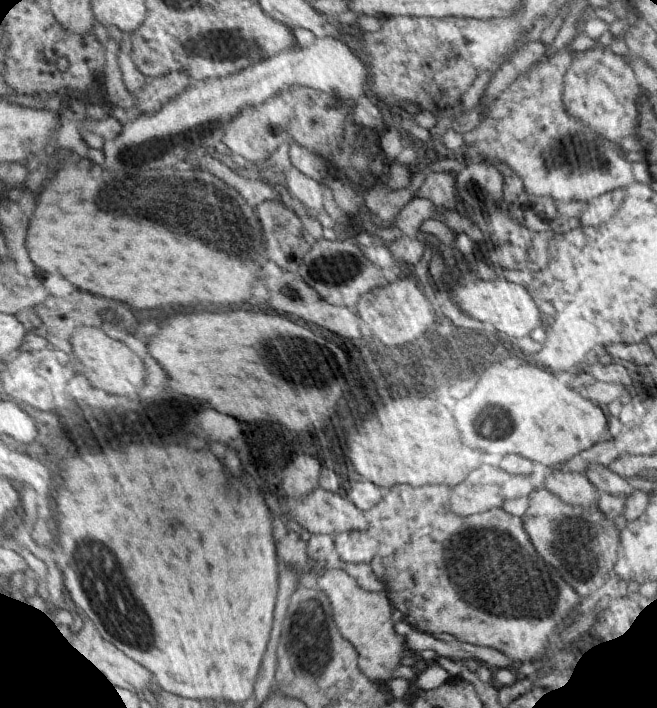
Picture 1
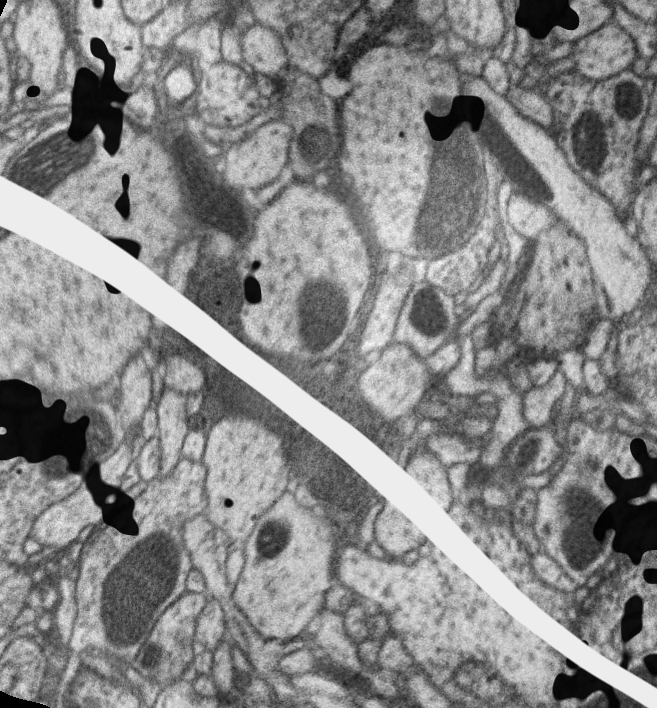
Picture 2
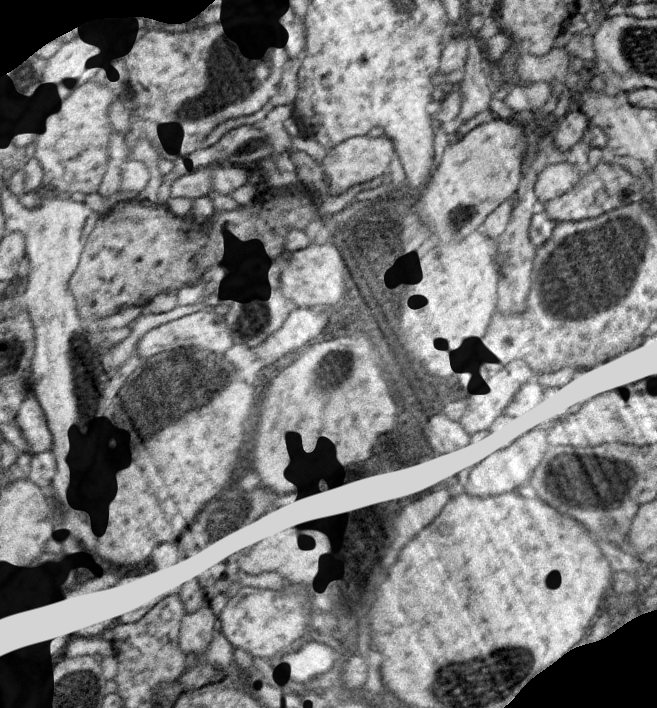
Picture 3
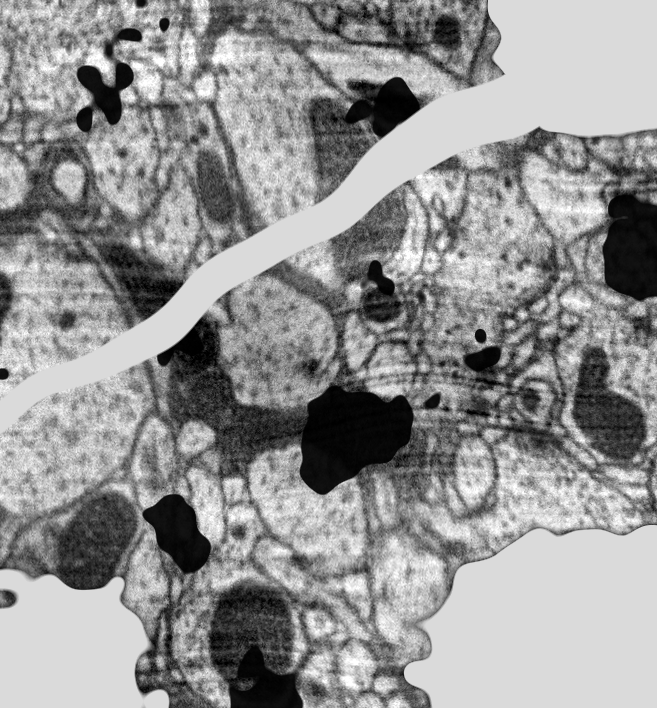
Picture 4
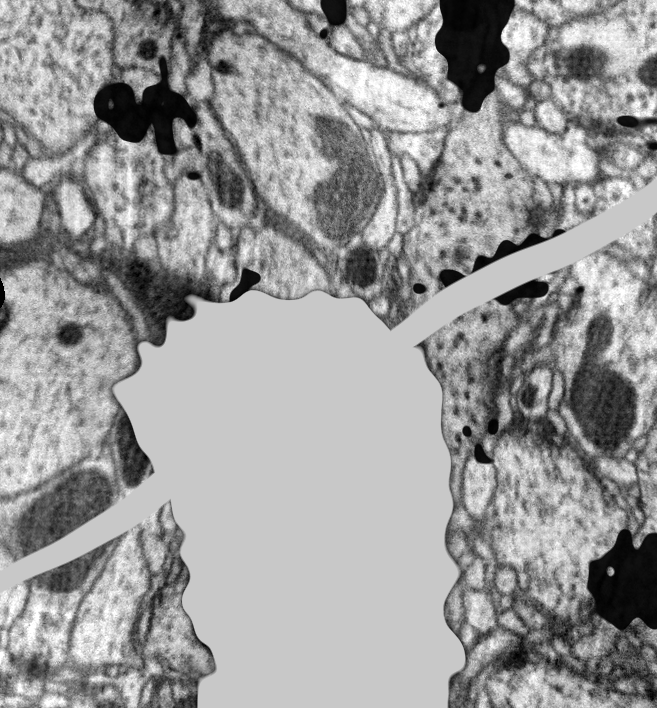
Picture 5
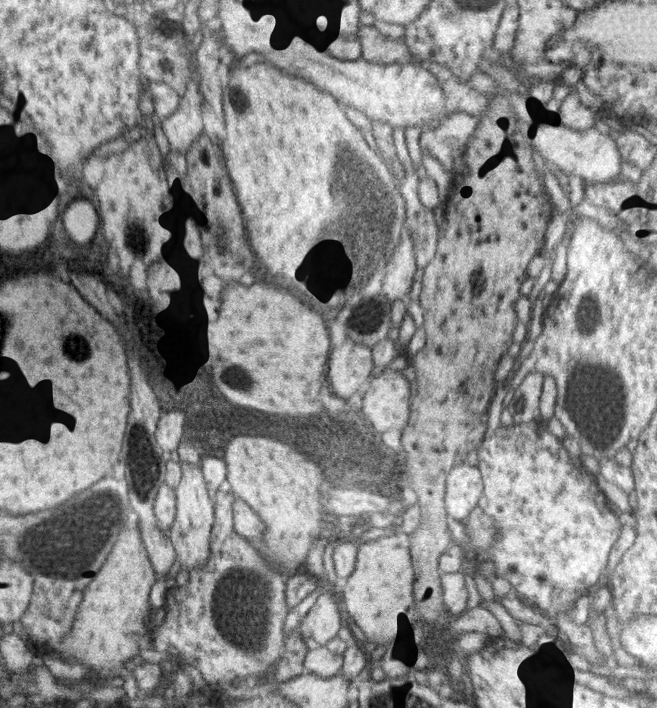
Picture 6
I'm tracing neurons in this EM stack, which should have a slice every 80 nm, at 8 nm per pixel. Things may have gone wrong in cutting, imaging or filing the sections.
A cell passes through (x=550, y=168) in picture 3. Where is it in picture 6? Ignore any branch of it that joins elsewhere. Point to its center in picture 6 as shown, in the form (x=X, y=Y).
(x=324, y=622)

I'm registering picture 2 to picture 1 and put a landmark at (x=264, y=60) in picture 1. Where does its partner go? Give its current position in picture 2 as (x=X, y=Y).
(x=595, y=204)

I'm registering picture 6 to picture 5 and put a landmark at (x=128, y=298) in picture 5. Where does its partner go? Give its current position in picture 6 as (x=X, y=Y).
(x=126, y=317)

